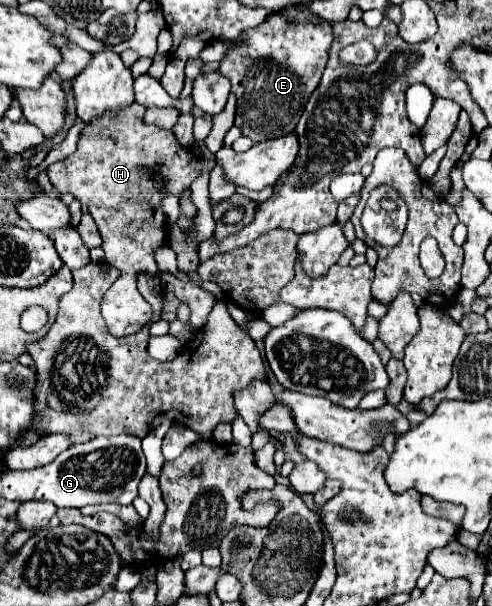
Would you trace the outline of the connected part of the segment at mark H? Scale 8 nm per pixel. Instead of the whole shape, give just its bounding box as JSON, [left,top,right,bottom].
[48,104,216,336]

